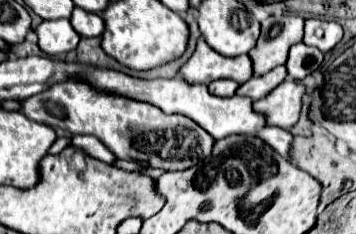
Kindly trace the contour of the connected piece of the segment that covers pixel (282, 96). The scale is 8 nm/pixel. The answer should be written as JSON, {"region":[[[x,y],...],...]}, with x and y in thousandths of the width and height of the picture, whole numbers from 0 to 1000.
{"region":[[[801,338],[750,415],[716,432],[716,474],[750,491],[750,534],[778,534],[789,551],[817,551],[840,517],[857,363],[823,338]]]}

